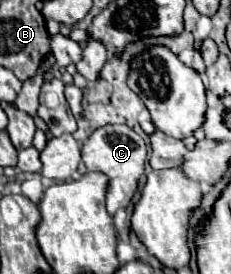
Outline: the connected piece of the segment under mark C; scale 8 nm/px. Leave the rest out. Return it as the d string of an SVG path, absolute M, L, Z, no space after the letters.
M108 124L104 128L98 128L88 142L82 146L82 162L88 170L102 172L110 178L108 198L106 206L108 212L114 216L120 208L126 208L132 200L132 196L138 190L138 180L144 174L144 162L146 162L146 142L128 126L116 126Z

